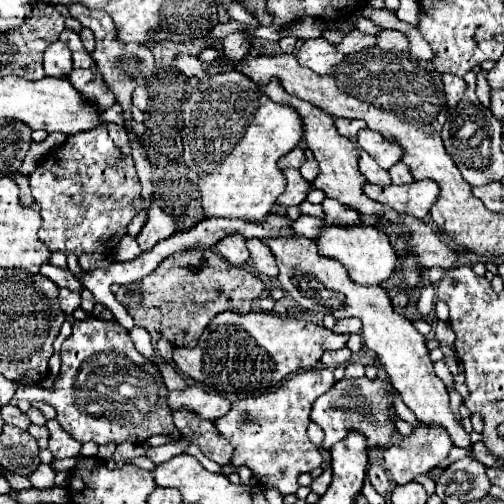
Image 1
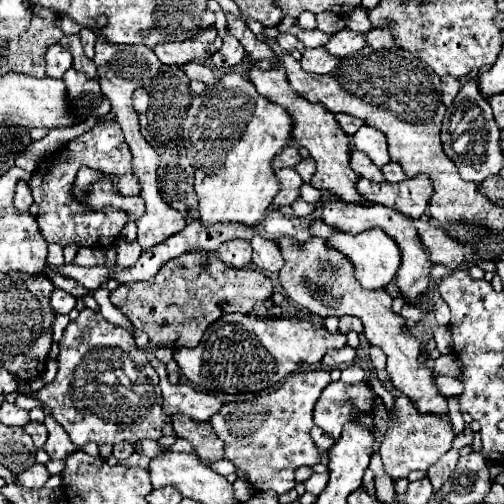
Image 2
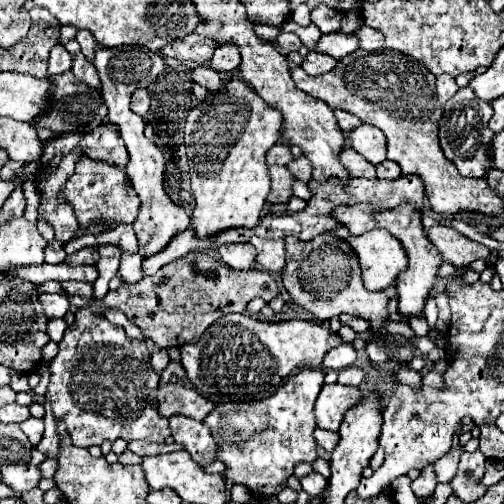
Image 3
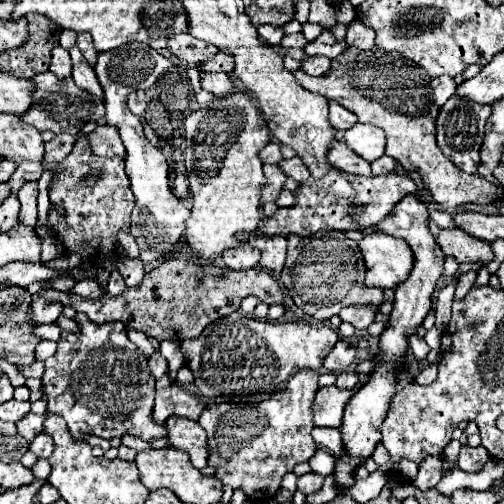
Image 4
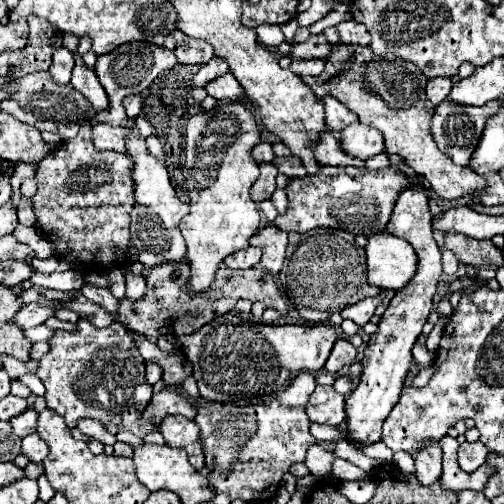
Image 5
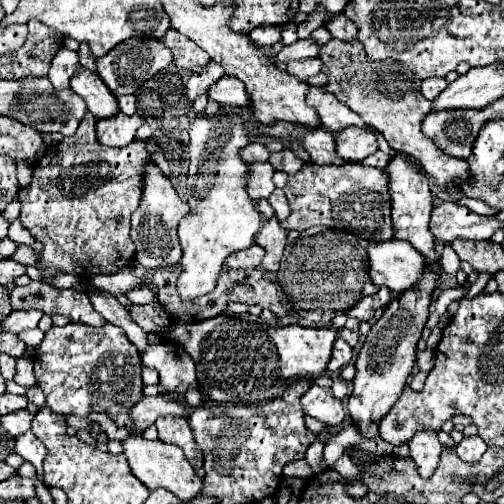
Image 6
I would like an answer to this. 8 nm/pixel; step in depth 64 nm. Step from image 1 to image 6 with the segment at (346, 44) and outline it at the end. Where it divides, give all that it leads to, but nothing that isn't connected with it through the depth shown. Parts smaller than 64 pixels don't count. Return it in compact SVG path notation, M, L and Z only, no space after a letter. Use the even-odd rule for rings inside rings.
M308 38L308 40L296 40L290 46L284 46L272 60L274 64L288 64L290 60L304 60L304 58L314 58L318 56L318 46Z

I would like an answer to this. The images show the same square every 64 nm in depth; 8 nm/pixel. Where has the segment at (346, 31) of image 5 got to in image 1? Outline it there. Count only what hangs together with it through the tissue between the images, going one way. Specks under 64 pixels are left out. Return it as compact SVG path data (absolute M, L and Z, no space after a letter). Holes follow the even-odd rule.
M380 30L376 34L376 46L382 50L408 50L408 38L398 30Z

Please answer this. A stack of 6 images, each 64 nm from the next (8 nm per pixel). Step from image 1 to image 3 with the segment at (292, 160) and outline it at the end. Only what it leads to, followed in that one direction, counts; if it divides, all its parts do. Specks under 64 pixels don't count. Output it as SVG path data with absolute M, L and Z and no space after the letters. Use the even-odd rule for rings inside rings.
M274 144L270 150L268 150L268 154L266 154L266 162L272 166L272 164L282 164L282 166L286 166L288 162L292 160L292 156L290 156L290 148L286 146L286 144Z

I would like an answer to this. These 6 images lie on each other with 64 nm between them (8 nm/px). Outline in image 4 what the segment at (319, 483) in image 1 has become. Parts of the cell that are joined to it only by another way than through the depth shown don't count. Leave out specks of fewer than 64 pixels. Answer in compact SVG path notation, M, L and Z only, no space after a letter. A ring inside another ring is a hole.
M314 472L304 474L304 476L300 476L300 478L298 478L298 490L300 490L300 492L304 492L304 494L308 496L308 494L314 494L316 490L320 490L322 482L324 482L324 477L319 474Z

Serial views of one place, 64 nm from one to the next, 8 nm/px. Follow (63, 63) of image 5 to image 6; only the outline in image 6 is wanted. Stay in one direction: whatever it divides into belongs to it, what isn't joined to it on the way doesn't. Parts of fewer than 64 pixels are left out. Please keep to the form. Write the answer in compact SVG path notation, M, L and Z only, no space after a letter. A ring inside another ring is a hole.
M60 48L60 52L54 56L48 80L56 90L66 90L70 86L70 78L78 72L80 62L78 62L78 52L72 52L68 48Z

